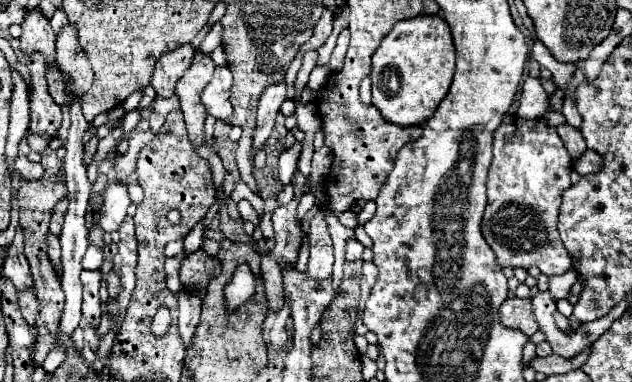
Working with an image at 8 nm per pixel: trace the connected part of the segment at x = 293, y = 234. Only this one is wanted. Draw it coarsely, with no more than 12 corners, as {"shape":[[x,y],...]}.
{"shape":[[298,198],[272,214],[270,256],[296,264],[302,230],[296,224]]}

